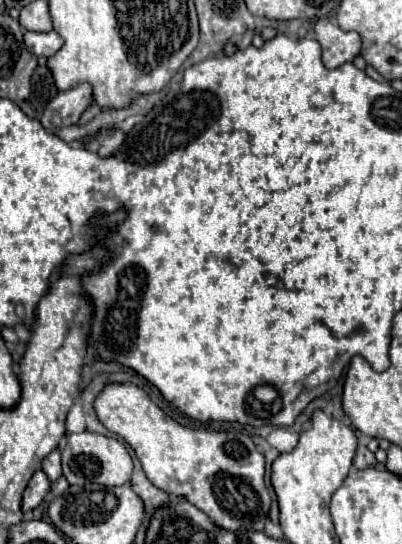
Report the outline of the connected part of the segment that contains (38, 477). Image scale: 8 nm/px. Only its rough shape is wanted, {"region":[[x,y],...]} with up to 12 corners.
{"region":[[36,471],[22,497],[30,513],[50,491],[48,477]]}

